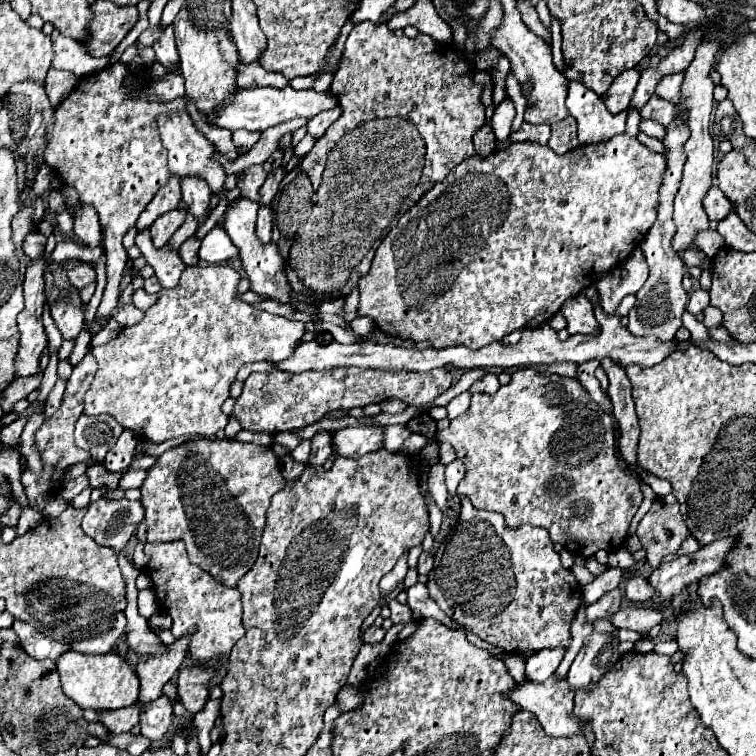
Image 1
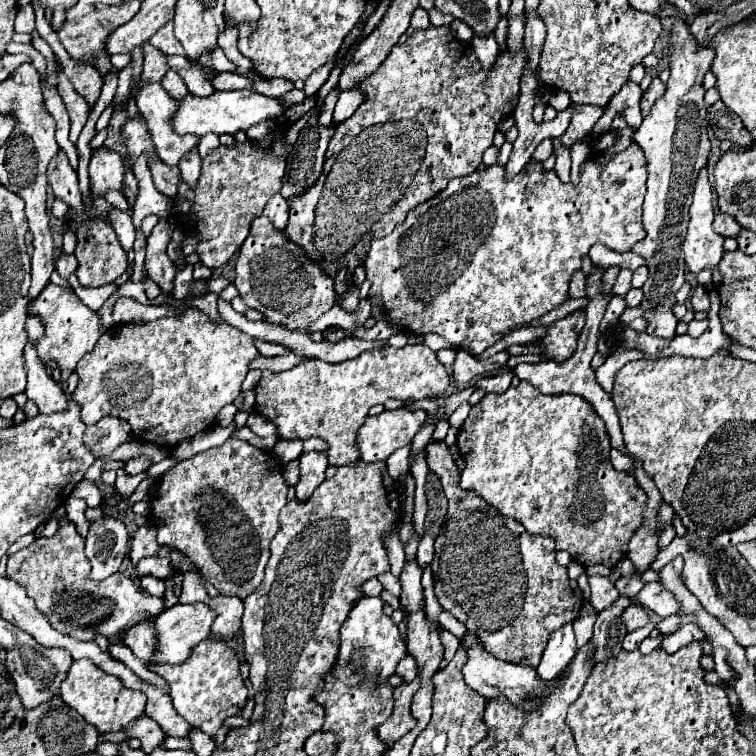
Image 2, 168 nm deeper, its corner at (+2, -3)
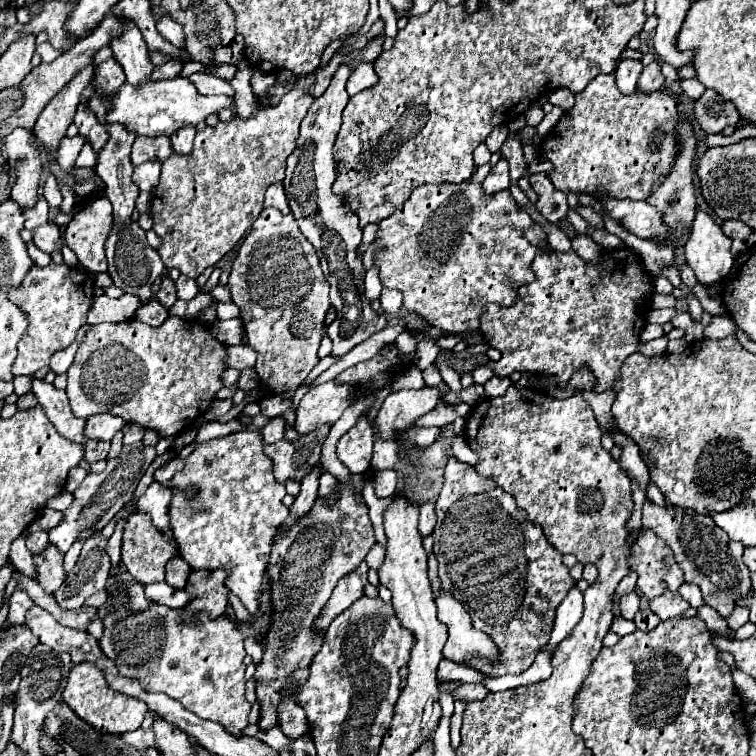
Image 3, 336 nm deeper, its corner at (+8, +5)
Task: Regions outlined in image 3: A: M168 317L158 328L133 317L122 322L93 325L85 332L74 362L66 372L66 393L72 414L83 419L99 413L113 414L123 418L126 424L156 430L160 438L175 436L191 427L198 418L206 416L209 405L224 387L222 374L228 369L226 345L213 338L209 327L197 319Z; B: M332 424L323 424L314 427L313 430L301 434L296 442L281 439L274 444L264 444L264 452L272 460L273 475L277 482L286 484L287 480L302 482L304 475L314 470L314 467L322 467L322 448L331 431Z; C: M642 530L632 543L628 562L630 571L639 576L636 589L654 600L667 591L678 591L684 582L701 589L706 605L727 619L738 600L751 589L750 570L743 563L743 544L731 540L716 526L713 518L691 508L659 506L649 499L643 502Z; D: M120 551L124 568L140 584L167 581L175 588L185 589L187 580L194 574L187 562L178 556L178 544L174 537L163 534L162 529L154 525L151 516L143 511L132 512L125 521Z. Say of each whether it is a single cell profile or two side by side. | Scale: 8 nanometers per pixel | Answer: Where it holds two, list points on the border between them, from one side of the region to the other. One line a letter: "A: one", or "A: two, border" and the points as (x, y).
A: one
B: one
C: two, border (642, 529), (650, 528), (665, 542), (682, 570), (685, 581)
D: two, border (177, 556), (173, 557), (165, 566), (166, 580)

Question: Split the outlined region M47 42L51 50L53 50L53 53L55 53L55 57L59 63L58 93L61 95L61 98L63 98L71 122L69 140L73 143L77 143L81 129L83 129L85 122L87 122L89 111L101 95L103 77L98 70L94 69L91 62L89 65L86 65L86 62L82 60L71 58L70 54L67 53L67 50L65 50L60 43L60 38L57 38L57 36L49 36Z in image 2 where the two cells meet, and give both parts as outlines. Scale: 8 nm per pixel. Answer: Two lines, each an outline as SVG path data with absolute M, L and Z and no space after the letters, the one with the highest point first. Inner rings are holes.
M49 36L47 42L53 53L55 53L58 63L62 67L62 72L71 81L74 90L85 98L87 105L92 108L101 95L103 87L102 75L98 70L94 69L91 62L86 65L86 62L82 60L71 58L57 36Z
M60 64L58 65L58 72L58 93L61 95L61 98L63 98L71 122L69 140L73 143L77 143L81 129L85 126L85 122L87 122L91 107L87 105L85 98L77 94L77 91L74 90L71 81L69 81L69 78L62 72Z

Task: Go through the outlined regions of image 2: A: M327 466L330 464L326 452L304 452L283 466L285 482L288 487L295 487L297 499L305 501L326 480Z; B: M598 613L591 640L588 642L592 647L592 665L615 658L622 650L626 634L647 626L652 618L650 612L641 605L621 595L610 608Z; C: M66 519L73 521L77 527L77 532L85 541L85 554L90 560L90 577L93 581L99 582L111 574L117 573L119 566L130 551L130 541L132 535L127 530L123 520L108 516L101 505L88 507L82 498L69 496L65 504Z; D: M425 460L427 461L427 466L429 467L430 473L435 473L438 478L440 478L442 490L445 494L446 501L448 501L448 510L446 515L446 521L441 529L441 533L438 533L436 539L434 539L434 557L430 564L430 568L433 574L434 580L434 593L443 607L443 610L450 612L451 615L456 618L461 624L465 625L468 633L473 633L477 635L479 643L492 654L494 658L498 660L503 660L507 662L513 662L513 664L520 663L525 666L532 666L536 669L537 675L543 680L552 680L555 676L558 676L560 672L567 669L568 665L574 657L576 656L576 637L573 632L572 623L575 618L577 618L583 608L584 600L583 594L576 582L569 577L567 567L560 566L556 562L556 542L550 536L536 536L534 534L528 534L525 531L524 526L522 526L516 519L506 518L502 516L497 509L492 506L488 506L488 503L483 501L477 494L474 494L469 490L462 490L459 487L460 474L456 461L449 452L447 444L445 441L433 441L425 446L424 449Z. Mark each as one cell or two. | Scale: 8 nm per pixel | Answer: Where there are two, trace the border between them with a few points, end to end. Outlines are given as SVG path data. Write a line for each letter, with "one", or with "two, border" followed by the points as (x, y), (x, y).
A: two, border (298, 458), (299, 476), (294, 486)
B: two, border (632, 603), (620, 614), (622, 624), (627, 632)
C: two, border (88, 507), (84, 512), (88, 522), (86, 538)
D: two, border (571, 623), (566, 622), (551, 634), (536, 668)

